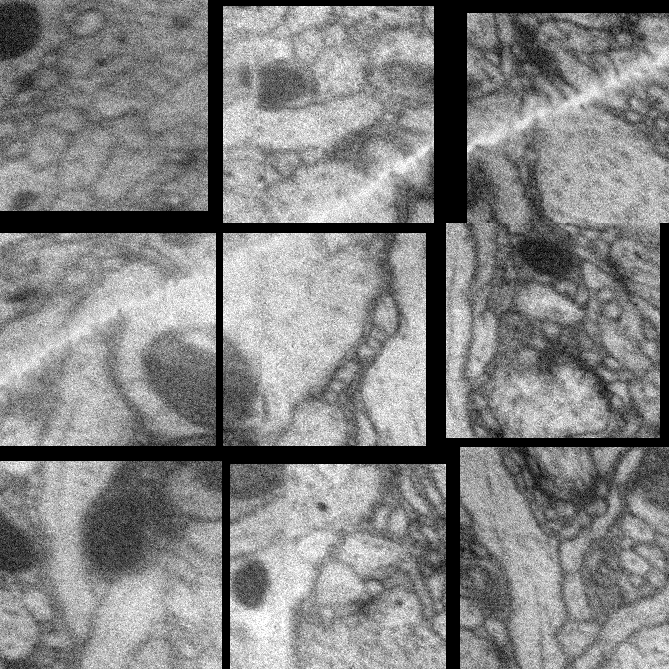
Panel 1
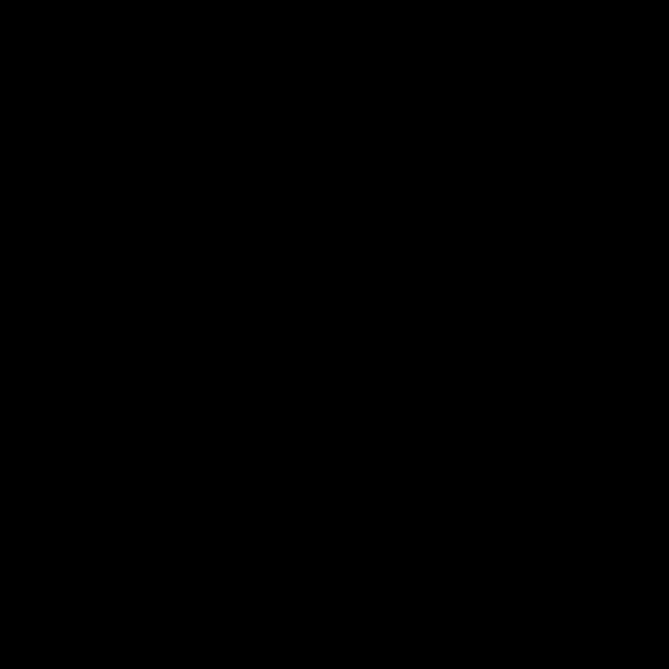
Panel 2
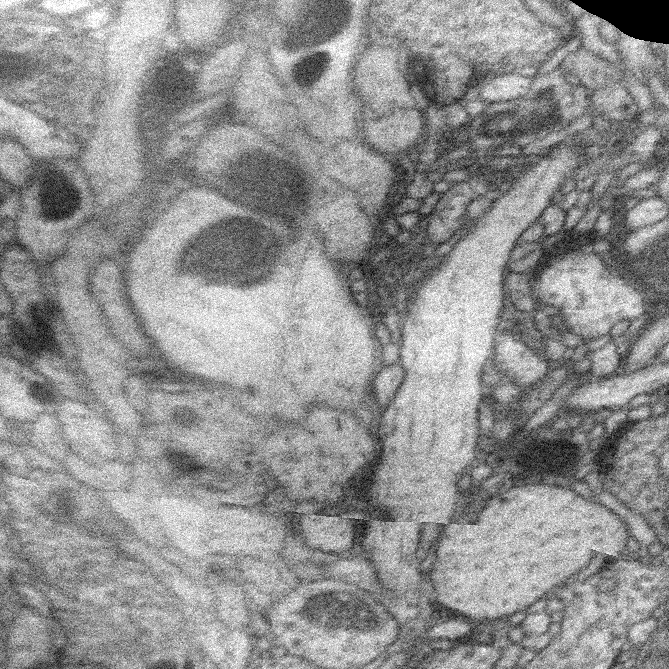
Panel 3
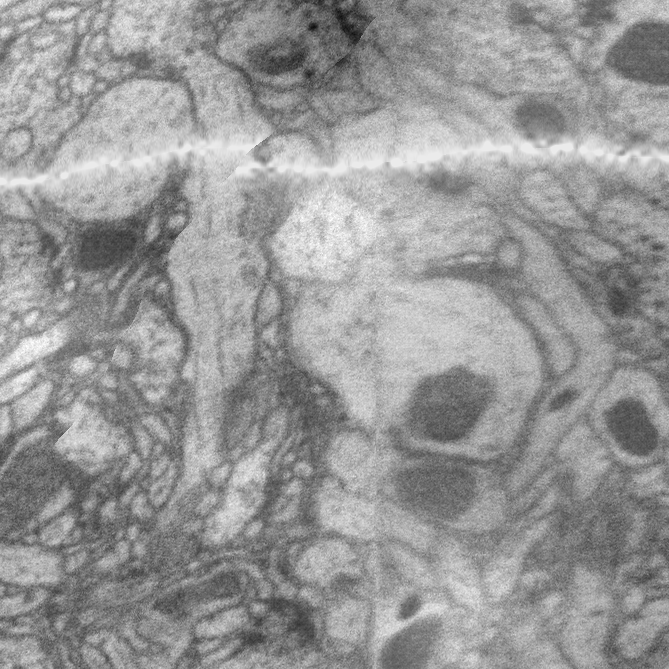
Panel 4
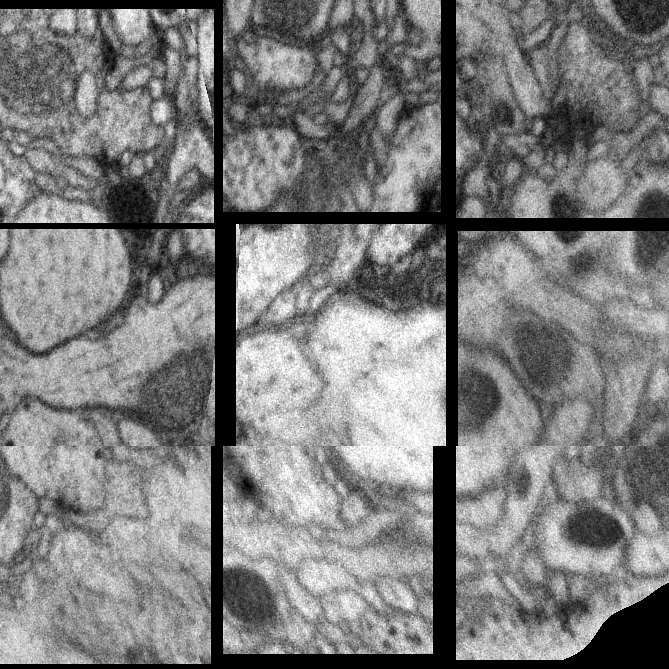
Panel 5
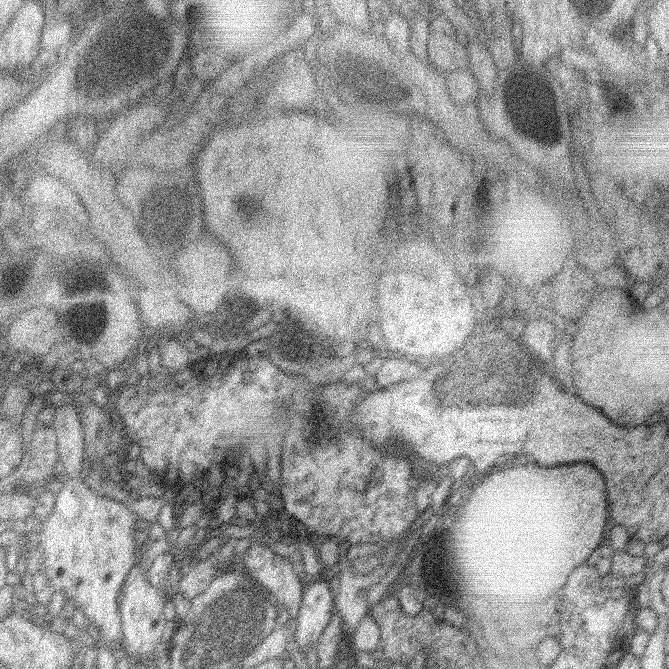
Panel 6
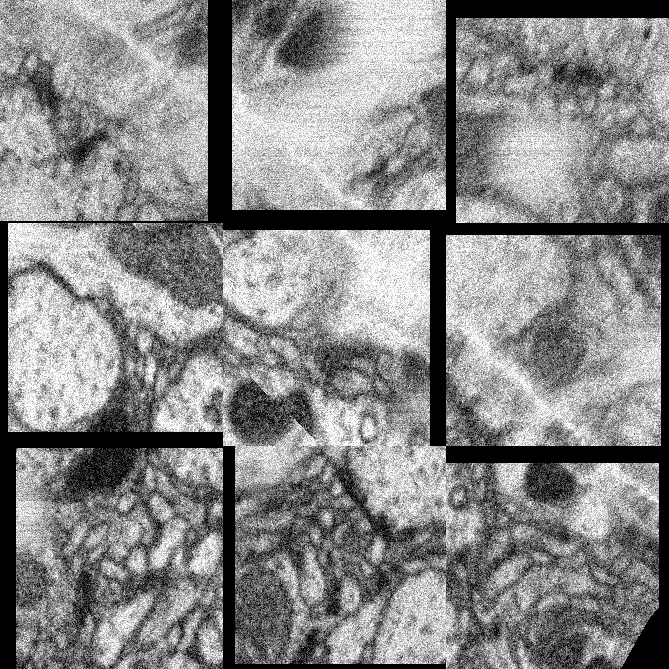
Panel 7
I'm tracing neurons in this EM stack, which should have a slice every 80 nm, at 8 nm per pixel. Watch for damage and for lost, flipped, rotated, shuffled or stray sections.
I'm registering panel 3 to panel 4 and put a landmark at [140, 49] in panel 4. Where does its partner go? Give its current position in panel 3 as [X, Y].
[465, 647]

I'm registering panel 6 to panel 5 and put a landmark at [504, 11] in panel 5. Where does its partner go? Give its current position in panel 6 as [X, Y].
[55, 529]

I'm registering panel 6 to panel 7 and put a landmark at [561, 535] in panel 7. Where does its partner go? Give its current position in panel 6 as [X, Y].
[39, 360]

